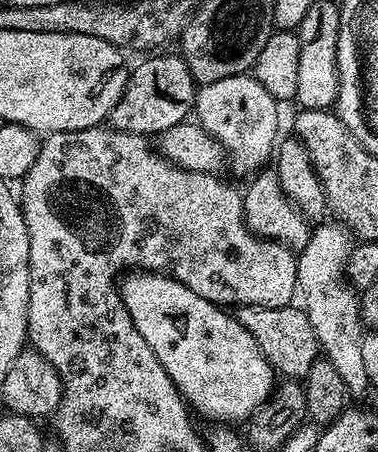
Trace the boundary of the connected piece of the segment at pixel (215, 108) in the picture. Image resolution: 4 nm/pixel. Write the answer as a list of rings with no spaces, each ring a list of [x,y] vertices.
[[[254,75],[230,76],[221,78],[217,82],[209,82],[202,85],[195,93],[194,119],[200,128],[203,128],[214,140],[229,153],[229,166],[239,176],[244,178],[258,173],[272,159],[277,148],[279,132],[279,108],[280,105],[255,81]]]

